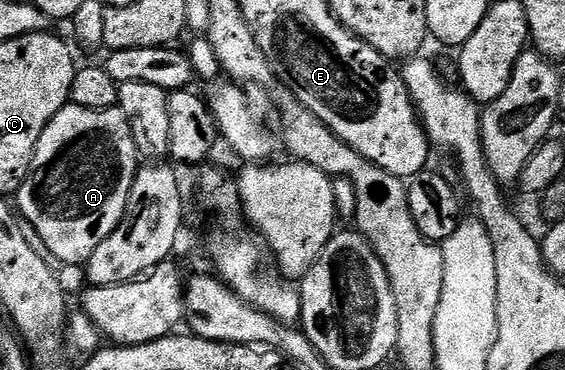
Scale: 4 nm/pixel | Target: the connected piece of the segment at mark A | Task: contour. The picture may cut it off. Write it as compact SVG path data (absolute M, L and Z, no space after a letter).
M71 103L65 105L54 119L42 131L42 139L38 139L38 147L32 156L32 168L22 183L18 200L18 213L29 226L36 228L40 236L39 244L53 253L65 266L80 267L94 255L98 243L118 227L126 212L126 203L130 195L132 180L136 178L138 154L130 123L123 109L87 109Z

